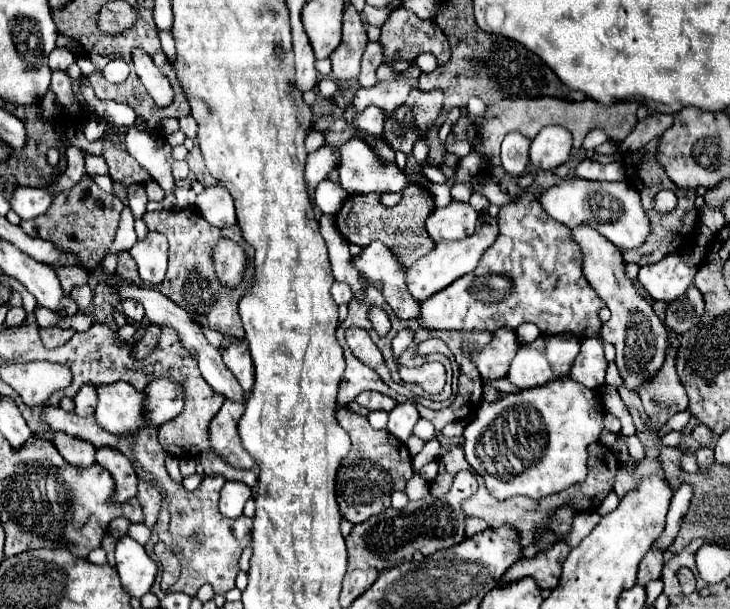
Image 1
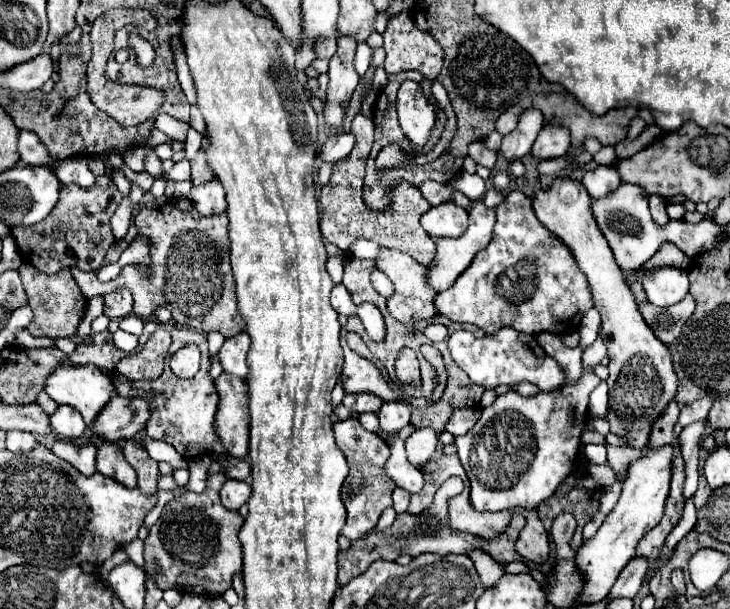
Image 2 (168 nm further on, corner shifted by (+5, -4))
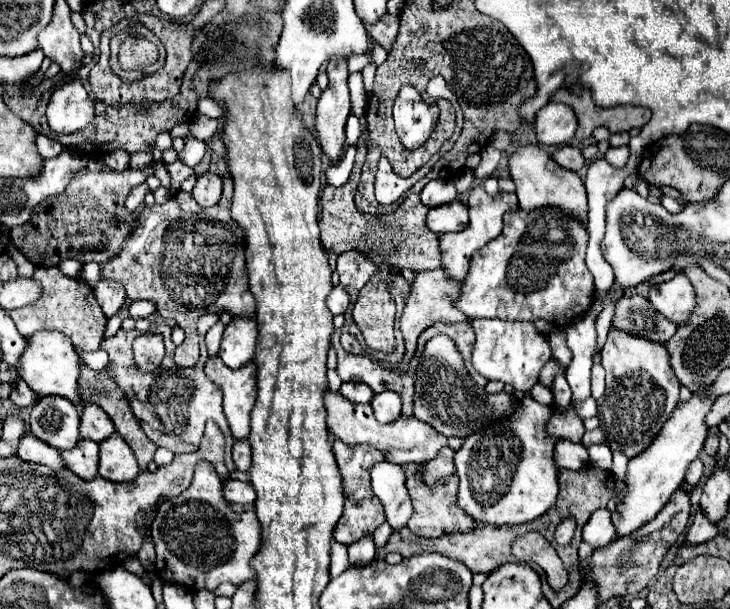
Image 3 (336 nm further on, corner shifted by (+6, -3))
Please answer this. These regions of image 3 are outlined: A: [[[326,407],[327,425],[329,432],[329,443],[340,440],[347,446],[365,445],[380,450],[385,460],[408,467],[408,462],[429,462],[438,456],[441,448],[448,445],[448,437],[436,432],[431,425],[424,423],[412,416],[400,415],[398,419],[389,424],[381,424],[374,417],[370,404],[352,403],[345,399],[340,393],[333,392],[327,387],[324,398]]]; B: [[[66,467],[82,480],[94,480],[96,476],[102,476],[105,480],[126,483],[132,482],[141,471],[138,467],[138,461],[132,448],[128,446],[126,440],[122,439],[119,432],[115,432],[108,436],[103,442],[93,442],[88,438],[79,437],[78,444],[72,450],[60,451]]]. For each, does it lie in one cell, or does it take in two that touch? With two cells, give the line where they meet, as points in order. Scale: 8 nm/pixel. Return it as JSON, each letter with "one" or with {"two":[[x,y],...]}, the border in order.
{"A":"one","B":{"two":[[99,443],[97,467],[99,474]]}}

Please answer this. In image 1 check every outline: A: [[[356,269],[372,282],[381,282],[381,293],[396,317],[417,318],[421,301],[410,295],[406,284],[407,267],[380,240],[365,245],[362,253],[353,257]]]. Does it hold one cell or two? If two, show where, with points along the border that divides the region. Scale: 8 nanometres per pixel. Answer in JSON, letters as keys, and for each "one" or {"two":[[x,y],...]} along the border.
{"A":"one"}

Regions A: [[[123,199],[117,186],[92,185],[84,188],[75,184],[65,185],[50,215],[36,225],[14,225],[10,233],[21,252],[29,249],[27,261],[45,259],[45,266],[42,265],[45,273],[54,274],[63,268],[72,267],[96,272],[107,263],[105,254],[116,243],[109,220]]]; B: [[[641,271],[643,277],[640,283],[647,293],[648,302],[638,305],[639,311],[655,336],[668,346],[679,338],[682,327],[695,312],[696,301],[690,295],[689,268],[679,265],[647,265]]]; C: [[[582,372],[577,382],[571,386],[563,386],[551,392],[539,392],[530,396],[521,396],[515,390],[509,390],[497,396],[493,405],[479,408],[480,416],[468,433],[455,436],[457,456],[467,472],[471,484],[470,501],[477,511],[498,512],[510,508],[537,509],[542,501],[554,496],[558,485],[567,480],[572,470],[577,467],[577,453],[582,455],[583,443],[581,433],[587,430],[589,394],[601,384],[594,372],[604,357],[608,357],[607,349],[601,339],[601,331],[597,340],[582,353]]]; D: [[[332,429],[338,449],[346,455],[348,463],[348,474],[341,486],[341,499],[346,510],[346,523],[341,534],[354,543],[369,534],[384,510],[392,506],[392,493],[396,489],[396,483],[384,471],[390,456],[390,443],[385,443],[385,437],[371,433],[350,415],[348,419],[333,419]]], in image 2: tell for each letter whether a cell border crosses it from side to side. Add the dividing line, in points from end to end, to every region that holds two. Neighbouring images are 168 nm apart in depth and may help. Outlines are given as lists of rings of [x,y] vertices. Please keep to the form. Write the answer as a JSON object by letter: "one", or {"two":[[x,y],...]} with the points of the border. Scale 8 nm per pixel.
{"A":"one","B":{"two":[[689,294],[669,306],[656,306],[651,302],[647,302]]},"C":"one","D":"one"}

